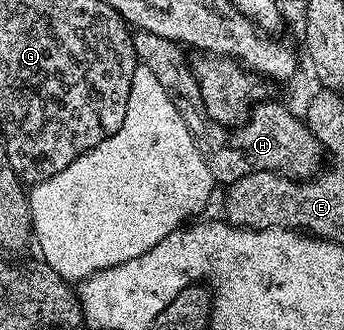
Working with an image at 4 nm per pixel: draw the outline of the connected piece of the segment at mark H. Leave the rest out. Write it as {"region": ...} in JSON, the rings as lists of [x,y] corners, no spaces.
{"region":[[[139,31],[134,36],[135,58],[149,73],[161,81],[168,95],[173,99],[176,110],[183,117],[183,125],[191,130],[191,136],[199,144],[207,158],[209,173],[216,184],[230,185],[243,175],[254,171],[273,171],[287,175],[290,179],[307,181],[324,166],[325,152],[302,118],[299,119],[287,107],[272,101],[260,101],[251,109],[250,116],[242,127],[225,129],[220,123],[207,118],[202,106],[201,89],[195,76],[191,73],[191,65],[184,48],[171,39],[157,37],[148,31]]]}

